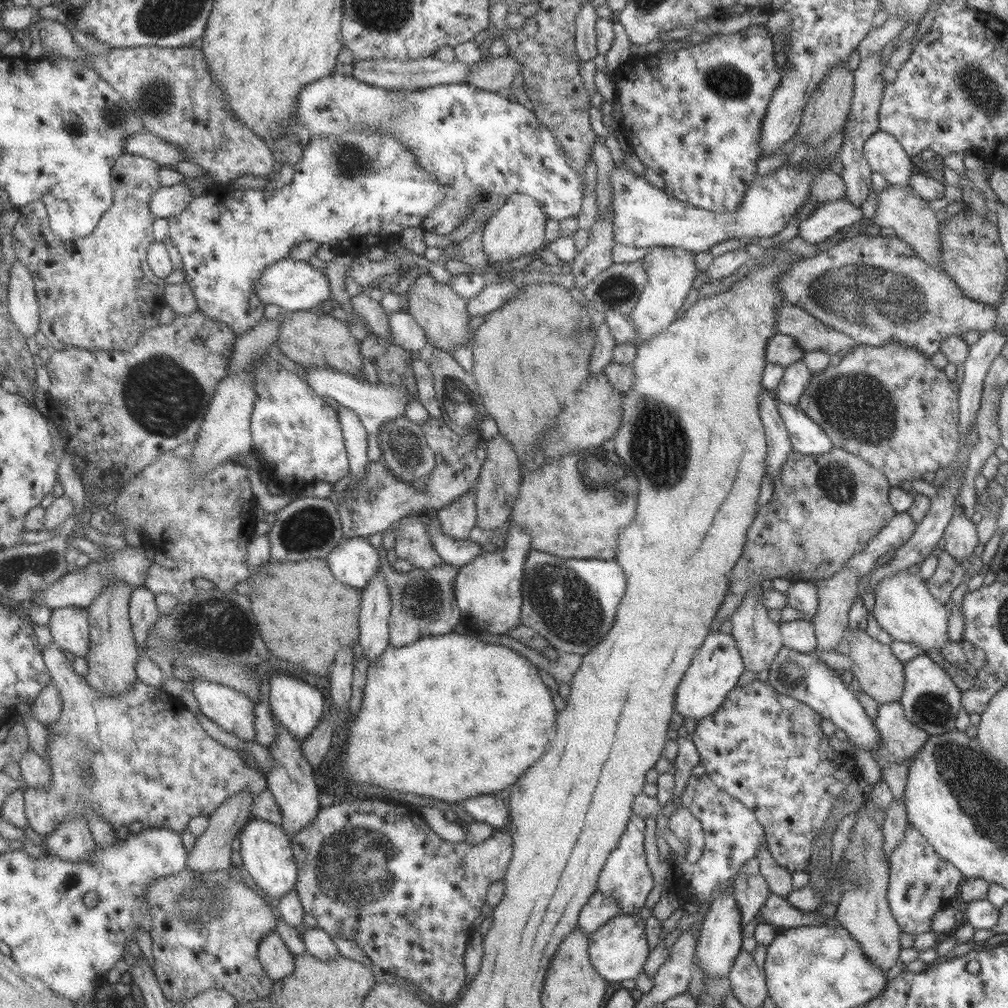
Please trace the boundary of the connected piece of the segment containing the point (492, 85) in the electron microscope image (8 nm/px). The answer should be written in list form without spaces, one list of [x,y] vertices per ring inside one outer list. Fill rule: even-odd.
[[[509,56],[495,57],[469,68],[466,85],[486,92],[498,93],[509,88],[514,74],[520,74],[521,65]]]

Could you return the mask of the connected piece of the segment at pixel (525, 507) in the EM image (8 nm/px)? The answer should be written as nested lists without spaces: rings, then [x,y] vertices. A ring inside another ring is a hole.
[[[587,448],[550,460],[523,473],[508,521],[515,522],[523,531],[527,528],[531,548],[539,552],[559,558],[609,560],[615,556],[617,530],[633,518],[637,486],[629,474],[619,466],[619,457],[614,452],[602,448]]]

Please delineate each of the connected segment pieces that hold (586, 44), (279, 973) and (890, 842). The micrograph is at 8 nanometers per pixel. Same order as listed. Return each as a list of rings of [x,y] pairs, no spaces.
[[[584,2],[575,15],[573,47],[580,62],[592,60],[597,56],[597,48],[595,48],[595,22],[597,20],[595,8],[590,2]]]
[[[271,930],[261,941],[258,957],[269,978],[275,982],[291,976],[296,969],[296,955],[287,948],[277,930]]]
[[[900,797],[897,800],[893,799],[885,810],[886,817],[880,831],[882,832],[882,857],[887,858],[887,861],[894,848],[904,839],[907,827],[905,809],[903,797]]]

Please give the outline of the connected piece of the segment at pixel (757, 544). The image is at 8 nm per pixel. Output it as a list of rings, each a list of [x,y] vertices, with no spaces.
[[[832,447],[822,455],[799,455],[791,452],[786,463],[780,468],[777,481],[772,482],[770,501],[759,508],[746,534],[741,556],[731,570],[728,591],[716,612],[716,620],[721,623],[737,610],[744,599],[745,592],[755,584],[775,578],[790,583],[831,578],[845,568],[845,562],[853,554],[865,549],[865,546],[887,525],[894,516],[888,500],[886,478],[881,471],[861,460],[860,456],[849,454],[845,450]]]

